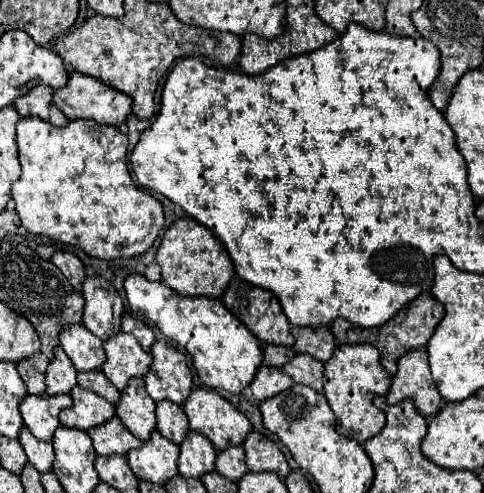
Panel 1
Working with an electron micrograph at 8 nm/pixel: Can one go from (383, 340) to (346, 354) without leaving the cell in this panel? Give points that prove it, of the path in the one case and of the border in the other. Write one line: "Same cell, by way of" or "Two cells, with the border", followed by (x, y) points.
Two cells, with the border (338, 344), (373, 345), (379, 351), (381, 365), (392, 376)

